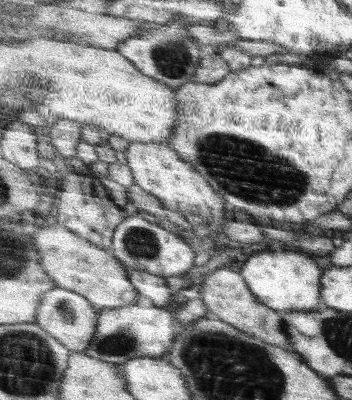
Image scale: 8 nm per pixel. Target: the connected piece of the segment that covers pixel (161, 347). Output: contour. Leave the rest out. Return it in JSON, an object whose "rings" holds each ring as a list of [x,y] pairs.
{"rings":[[[139,304],[116,309],[99,310],[100,321],[94,342],[87,353],[99,360],[122,365],[130,360],[141,357],[166,357],[165,352],[173,346],[181,325],[176,312],[156,304]]]}

